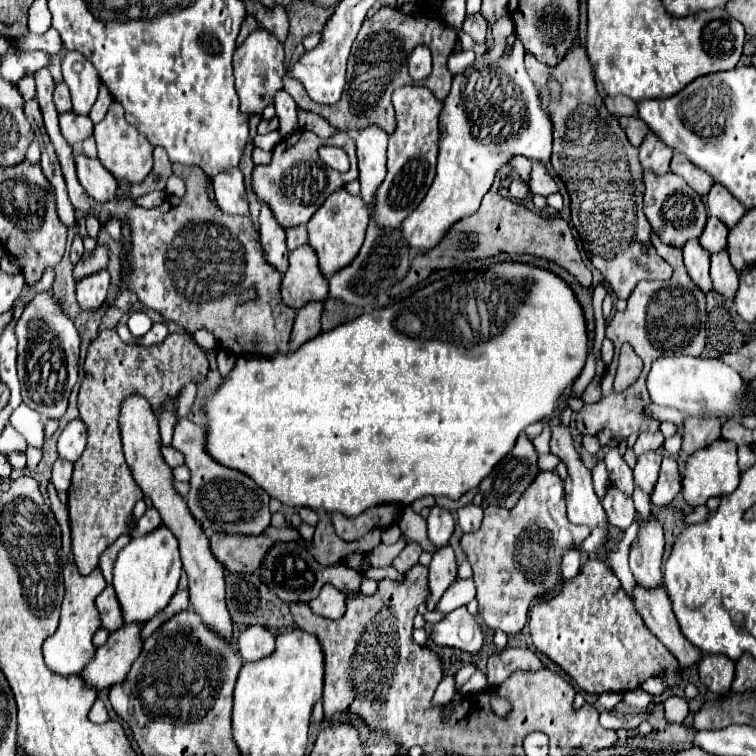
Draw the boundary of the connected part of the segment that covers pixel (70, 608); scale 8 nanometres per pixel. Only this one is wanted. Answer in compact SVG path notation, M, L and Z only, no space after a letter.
M65 563L63 581L65 581L65 599L61 605L59 629L51 637L47 637L47 641L43 643L43 655L45 655L45 663L49 669L53 669L61 675L79 675L83 671L83 667L95 655L91 637L101 627L99 611L95 607L95 597L107 587L107 583L99 569L95 569L87 577L83 577L83 575L79 575L79 571L73 563Z

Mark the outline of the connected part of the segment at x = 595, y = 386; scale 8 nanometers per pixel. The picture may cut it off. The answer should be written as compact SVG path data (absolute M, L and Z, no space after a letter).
M595 375L593 377L593 381L587 385L587 389L583 391L583 393L571 393L571 397L577 397L577 399L581 399L583 403L597 403L601 397L603 397L603 393L601 393L601 389L599 389L599 377Z

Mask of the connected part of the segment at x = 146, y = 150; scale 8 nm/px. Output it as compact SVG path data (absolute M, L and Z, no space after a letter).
M113 101L105 119L95 125L95 139L97 139L97 151L99 151L99 161L107 171L113 173L115 179L119 181L129 181L129 183L141 183L147 173L153 167L153 145L147 141L147 137L139 135L135 127L131 127L125 117L123 117L123 107L119 101Z

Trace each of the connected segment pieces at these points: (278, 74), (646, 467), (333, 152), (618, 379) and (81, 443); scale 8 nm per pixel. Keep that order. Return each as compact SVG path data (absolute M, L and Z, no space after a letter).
M265 29L253 31L243 45L237 47L233 55L235 69L235 89L239 95L239 111L245 115L261 115L267 105L273 105L275 93L283 89L285 65L283 65L283 45Z
M647 451L637 457L637 465L633 467L635 473L635 483L645 491L651 493L655 487L655 481L659 477L661 469L661 453L659 451Z
M321 147L319 155L321 155L323 163L327 163L331 169L341 171L341 173L349 171L349 157L343 149L339 149L339 147Z
M627 345L627 359L619 359L619 367L617 367L617 375L615 375L615 383L613 383L613 391L623 391L627 385L631 385L639 373L641 373L641 359L633 353L633 349Z
M75 419L61 431L57 451L61 459L75 463L85 451L85 445L87 445L87 427L83 425L81 419Z

